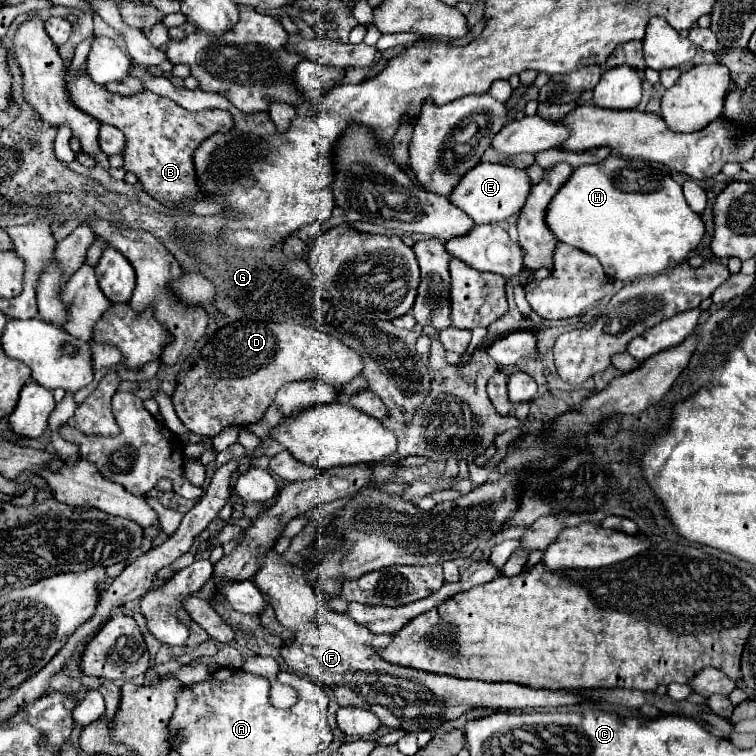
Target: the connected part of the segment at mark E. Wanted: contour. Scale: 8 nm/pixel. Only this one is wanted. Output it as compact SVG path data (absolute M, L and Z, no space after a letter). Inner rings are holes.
M480 164L468 170L456 188L450 192L450 202L464 210L476 224L496 224L514 216L526 202L530 192L530 180L524 170L506 164Z

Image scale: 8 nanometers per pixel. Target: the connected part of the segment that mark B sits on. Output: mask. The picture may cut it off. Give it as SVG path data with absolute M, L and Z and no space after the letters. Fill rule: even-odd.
M84 68L76 76L76 82L70 82L68 76L68 90L72 100L80 110L94 116L102 124L110 124L120 128L126 138L124 156L124 170L134 172L154 200L162 202L168 208L180 208L184 200L200 200L204 192L196 182L192 154L194 150L212 134L222 132L228 134L234 128L234 120L226 110L200 110L188 112L170 98L162 98L150 90L142 90L138 94L120 96L110 94L104 86L94 84Z

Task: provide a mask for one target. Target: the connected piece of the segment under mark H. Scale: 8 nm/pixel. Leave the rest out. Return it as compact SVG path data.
M608 156L596 166L574 168L572 176L548 204L544 222L558 242L596 256L604 266L604 272L614 280L634 280L640 276L662 274L666 268L686 260L704 236L700 216L686 206L682 186L676 184L666 170L652 168L652 162L628 160L622 156Z

